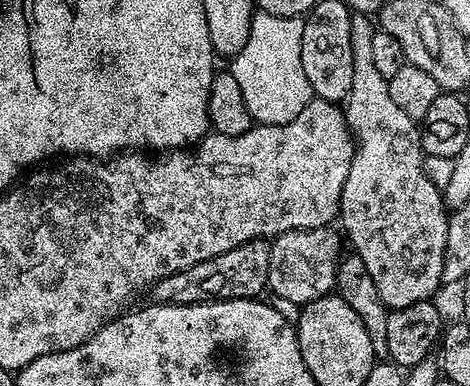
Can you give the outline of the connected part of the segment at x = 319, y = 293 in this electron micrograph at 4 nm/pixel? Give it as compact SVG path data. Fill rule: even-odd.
M335 228L295 229L279 234L267 250L270 255L268 289L295 307L309 305L314 299L329 296L336 289L336 272L340 266L342 237Z

